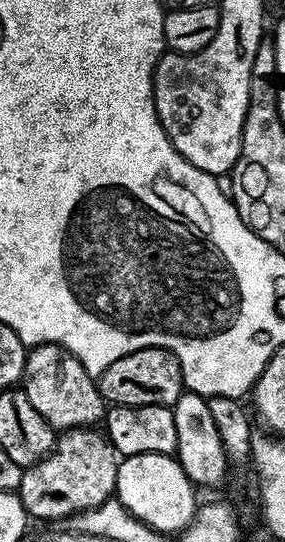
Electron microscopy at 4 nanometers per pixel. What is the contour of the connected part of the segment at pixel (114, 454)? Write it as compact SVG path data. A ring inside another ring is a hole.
M71 427L55 438L54 447L34 467L25 468L22 480L16 492L18 500L24 505L27 516L34 519L63 519L84 512L93 507L104 505L116 492L116 477L120 456L118 450L112 446L109 438L101 430L94 427Z

